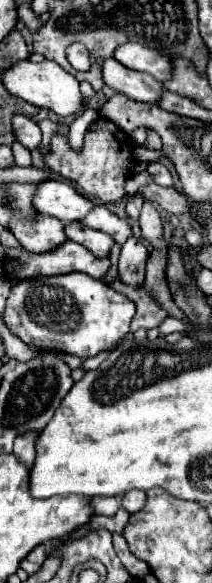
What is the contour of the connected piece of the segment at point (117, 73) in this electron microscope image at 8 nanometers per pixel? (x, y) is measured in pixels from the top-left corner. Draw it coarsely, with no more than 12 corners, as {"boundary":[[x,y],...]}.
{"boundary":[[116,59],[102,65],[104,83],[156,105],[164,85]]}

